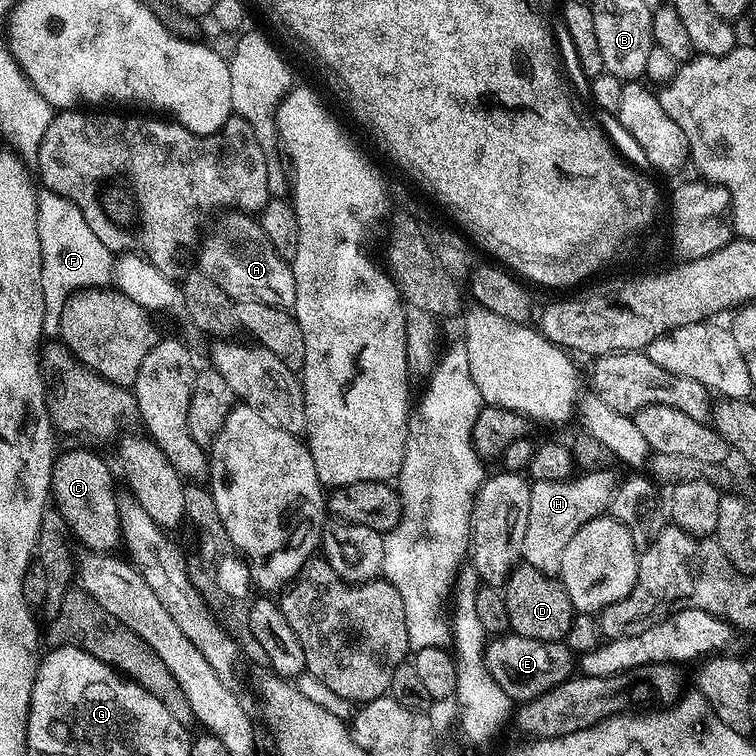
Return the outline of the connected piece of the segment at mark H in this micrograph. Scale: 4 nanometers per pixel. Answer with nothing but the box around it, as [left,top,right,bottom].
[522,470,618,577]

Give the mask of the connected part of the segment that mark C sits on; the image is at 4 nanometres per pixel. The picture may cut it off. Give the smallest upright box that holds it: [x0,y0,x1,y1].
[50,448,121,553]

